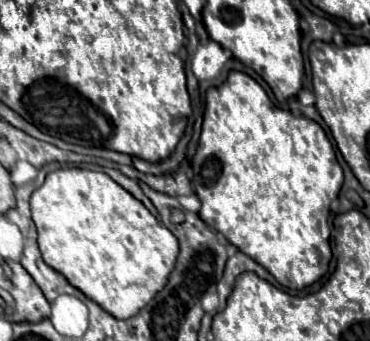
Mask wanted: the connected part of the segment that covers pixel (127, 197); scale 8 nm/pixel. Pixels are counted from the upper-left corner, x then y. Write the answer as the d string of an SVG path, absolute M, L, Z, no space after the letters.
M79 167L51 171L45 183L31 195L31 215L39 233L43 261L65 275L73 287L81 289L89 299L99 303L117 319L129 319L137 315L139 309L145 307L155 293L165 287L179 255L179 243L175 235L159 219L155 219L139 199L115 183L107 173L95 173Z

